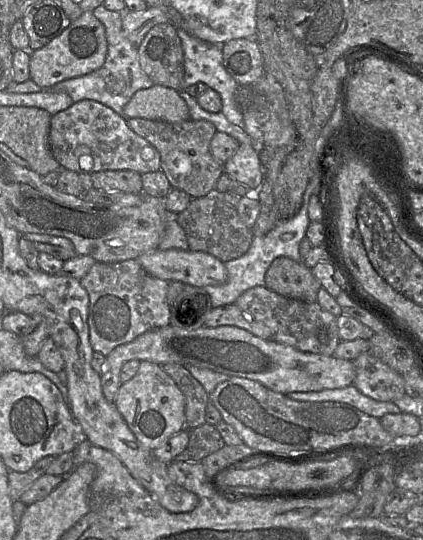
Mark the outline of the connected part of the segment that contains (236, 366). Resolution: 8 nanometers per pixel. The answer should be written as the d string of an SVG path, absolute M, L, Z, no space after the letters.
M168 324L146 331L132 341L115 347L106 356L107 372L101 374L101 385L103 394L109 401L113 402L121 386L123 364L134 359L156 364L175 363L184 367L206 368L230 377L255 380L282 394L344 388L352 385L356 377L356 369L351 360L303 352L274 339L261 339L236 326L185 329Z

